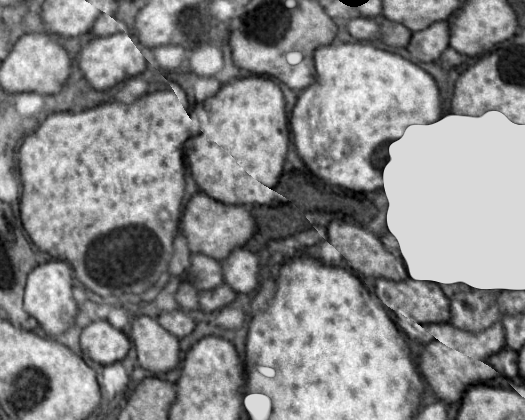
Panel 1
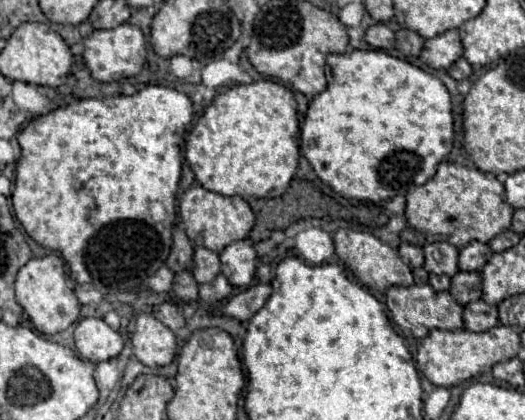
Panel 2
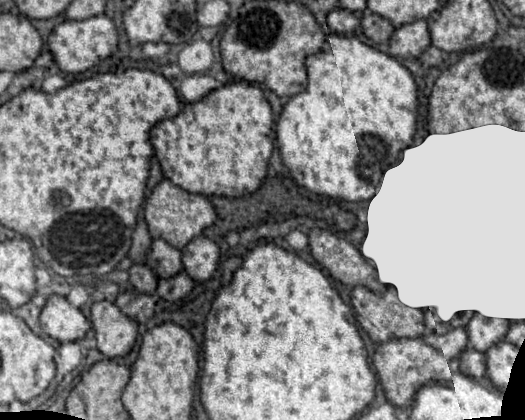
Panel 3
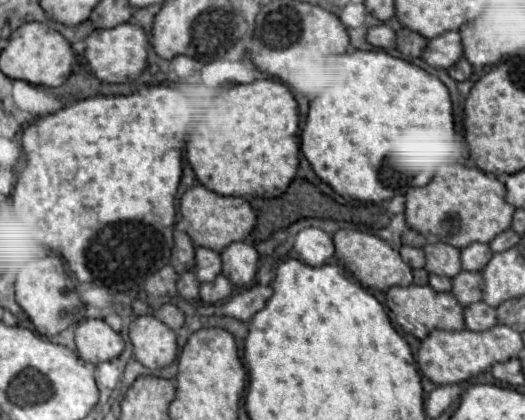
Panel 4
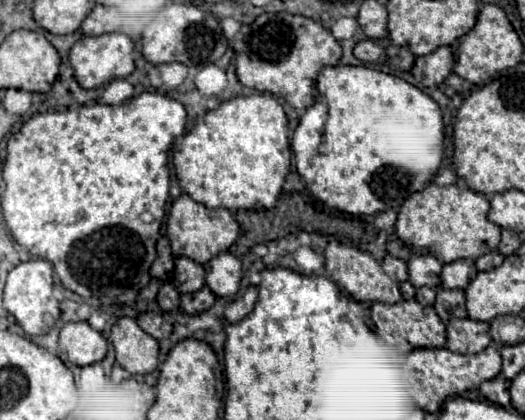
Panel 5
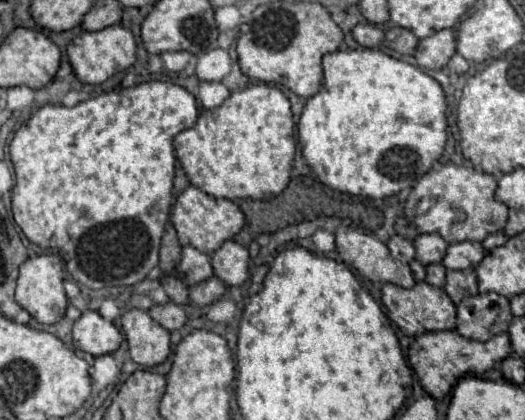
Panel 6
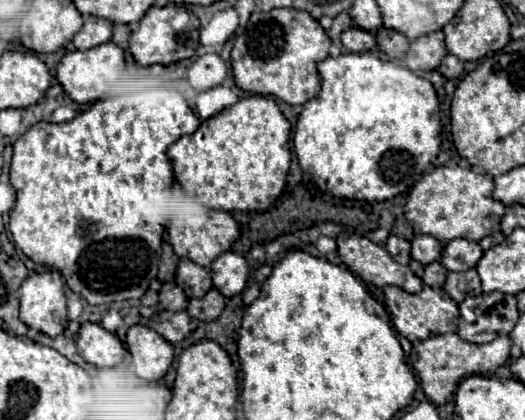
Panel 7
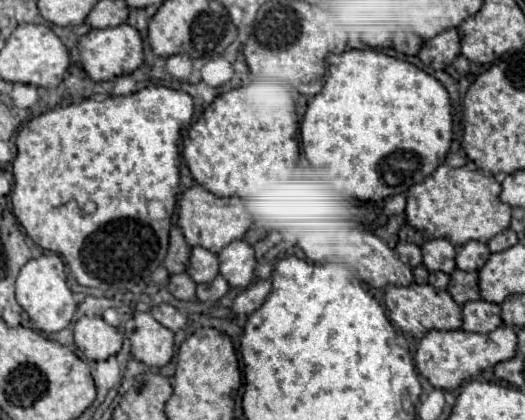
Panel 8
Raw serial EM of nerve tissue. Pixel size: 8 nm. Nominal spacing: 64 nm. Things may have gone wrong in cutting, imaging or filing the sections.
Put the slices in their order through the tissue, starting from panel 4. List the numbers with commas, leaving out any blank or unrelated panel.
4, 2, 8, 5, 1, 6, 3, 7

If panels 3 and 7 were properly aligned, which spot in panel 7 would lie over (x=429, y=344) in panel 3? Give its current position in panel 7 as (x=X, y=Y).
(x=467, y=337)

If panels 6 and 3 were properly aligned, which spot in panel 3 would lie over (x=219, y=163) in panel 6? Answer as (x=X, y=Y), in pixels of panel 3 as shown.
(x=197, y=158)

